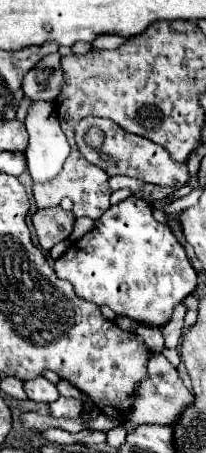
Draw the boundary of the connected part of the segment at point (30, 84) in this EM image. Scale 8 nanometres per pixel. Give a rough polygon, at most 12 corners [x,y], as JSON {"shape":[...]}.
{"shape":[[59,53],[25,75],[31,101],[53,101],[63,83]]}

